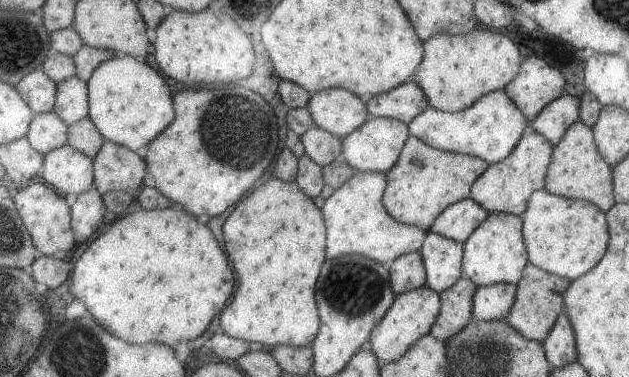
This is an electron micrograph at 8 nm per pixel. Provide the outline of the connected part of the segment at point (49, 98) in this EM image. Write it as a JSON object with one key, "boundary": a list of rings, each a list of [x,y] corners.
{"boundary":[[[42,69],[26,75],[16,88],[36,114],[53,112],[57,106],[58,83]]]}

